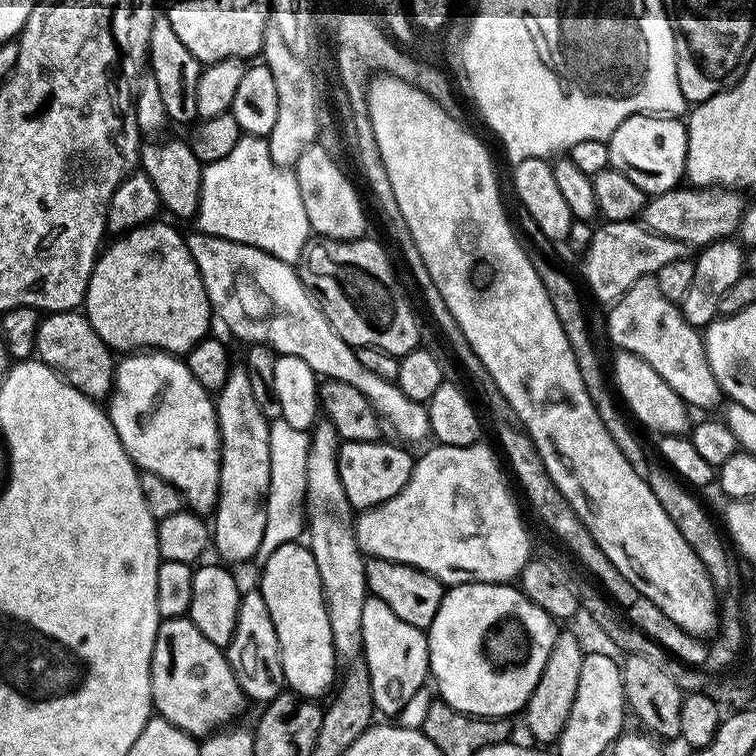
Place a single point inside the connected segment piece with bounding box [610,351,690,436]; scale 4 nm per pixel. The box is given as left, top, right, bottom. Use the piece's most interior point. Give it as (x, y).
(655, 404)

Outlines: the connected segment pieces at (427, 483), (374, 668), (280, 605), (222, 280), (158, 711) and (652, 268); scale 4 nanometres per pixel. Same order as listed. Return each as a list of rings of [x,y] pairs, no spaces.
[[[484,442],[465,448],[449,444],[435,447],[413,463],[412,477],[398,495],[382,502],[377,508],[361,511],[355,517],[356,541],[361,552],[373,560],[393,560],[429,572],[445,586],[515,581],[520,571],[528,565],[533,552],[528,532],[524,529],[524,520],[508,489],[509,477],[502,467],[501,457],[497,453],[496,457]]]
[[[369,595],[362,606],[362,659],[370,674],[372,706],[381,717],[399,717],[402,706],[410,702],[414,690],[425,687],[430,676],[428,637],[425,629],[402,622],[382,598]]]
[[[293,542],[284,544],[271,554],[269,560],[262,566],[264,572],[260,576],[258,590],[262,598],[266,598],[266,606],[270,610],[270,618],[274,621],[274,630],[278,634],[278,646],[282,658],[282,674],[285,685],[300,696],[321,698],[328,692],[332,683],[338,680],[336,664],[338,657],[334,650],[330,618],[326,614],[326,602],[322,594],[322,578],[318,578],[318,562],[314,562],[314,554],[307,543]]]
[[[199,230],[187,233],[186,239],[190,254],[194,258],[194,266],[198,266],[198,274],[206,286],[208,300],[212,303],[213,317],[226,322],[226,326],[230,326],[232,335],[237,341],[245,340],[245,345],[248,346],[265,344],[279,355],[302,358],[306,366],[314,369],[317,377],[346,382],[346,386],[354,386],[354,390],[362,390],[362,394],[366,394],[370,406],[381,421],[387,427],[388,424],[392,427],[393,434],[397,436],[393,437],[397,441],[413,446],[412,444],[420,444],[424,439],[429,439],[432,427],[427,407],[419,400],[406,398],[406,394],[402,394],[402,390],[395,382],[378,378],[378,374],[366,370],[366,366],[358,362],[356,349],[341,338],[338,330],[334,330],[334,326],[330,326],[326,314],[320,309],[316,299],[308,291],[308,287],[300,280],[299,271],[291,263],[280,261],[272,257],[269,252],[256,249],[254,246],[228,241],[222,237],[208,236],[207,233]]]
[[[179,616],[173,620],[161,619],[152,651],[152,707],[155,715],[169,720],[175,728],[197,738],[211,736],[231,725],[232,720],[246,705],[244,691],[238,686],[238,678],[230,666],[225,649],[214,646],[191,620]]]
[[[636,220],[626,222],[604,222],[592,236],[588,244],[588,253],[584,256],[584,280],[588,288],[604,303],[611,306],[620,299],[638,278],[655,276],[666,262],[683,260],[689,255],[689,245],[662,234],[654,234],[643,223]]]

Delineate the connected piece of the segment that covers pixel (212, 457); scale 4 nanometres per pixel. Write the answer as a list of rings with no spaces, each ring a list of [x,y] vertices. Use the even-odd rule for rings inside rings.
[[[140,350],[128,354],[115,365],[112,393],[106,411],[126,454],[137,469],[166,478],[184,496],[185,505],[197,514],[208,514],[216,507],[220,489],[220,434],[213,397],[190,374],[179,355],[159,350]]]

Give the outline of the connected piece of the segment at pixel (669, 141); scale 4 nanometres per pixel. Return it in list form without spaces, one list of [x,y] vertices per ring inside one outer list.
[[[641,114],[626,118],[608,141],[608,162],[617,168],[634,186],[642,191],[655,194],[669,192],[685,179],[688,129],[685,121],[667,114]]]

